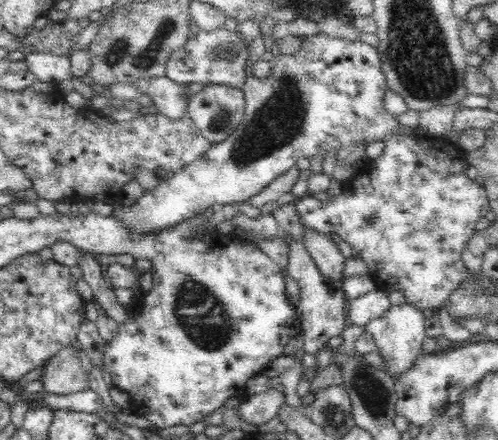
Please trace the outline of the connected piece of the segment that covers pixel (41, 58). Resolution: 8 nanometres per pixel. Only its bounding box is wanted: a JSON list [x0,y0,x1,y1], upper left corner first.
[23,51,71,86]

